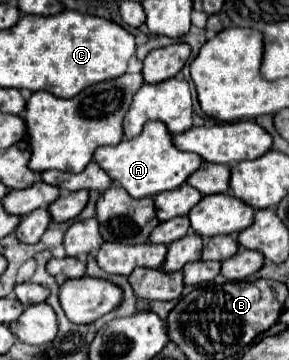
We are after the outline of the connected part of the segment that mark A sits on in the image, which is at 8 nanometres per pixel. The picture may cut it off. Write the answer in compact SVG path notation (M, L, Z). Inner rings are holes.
M148 122L144 124L144 130L140 136L132 140L122 140L116 146L100 146L94 152L94 162L114 180L120 182L120 186L132 196L132 198L146 198L156 196L166 190L180 188L186 178L202 164L202 160L192 152L182 152L174 148L170 142L172 136L160 122Z

